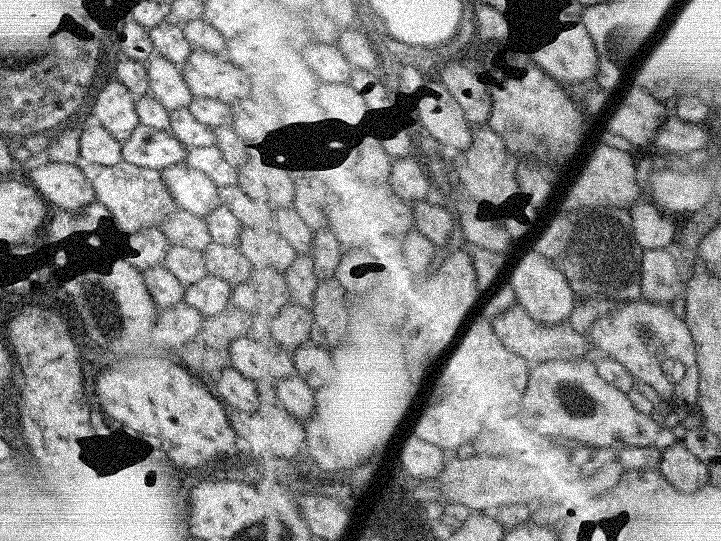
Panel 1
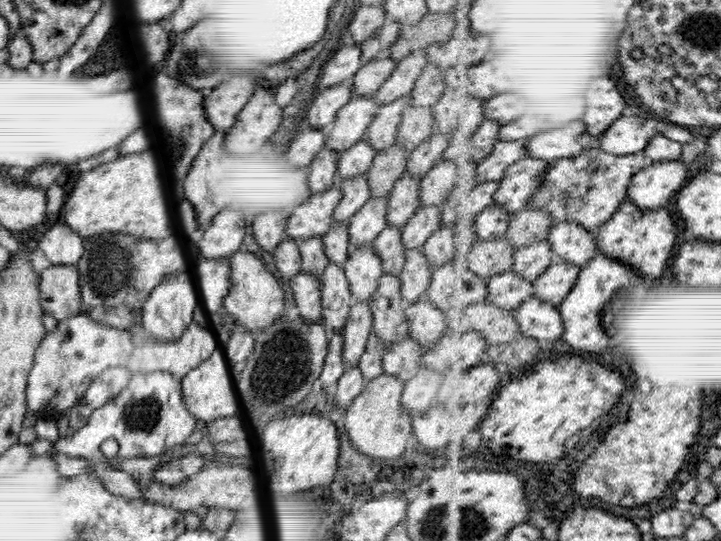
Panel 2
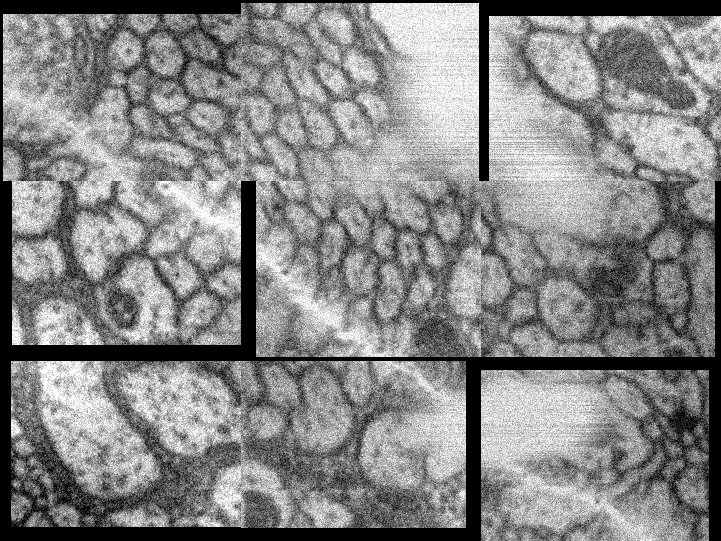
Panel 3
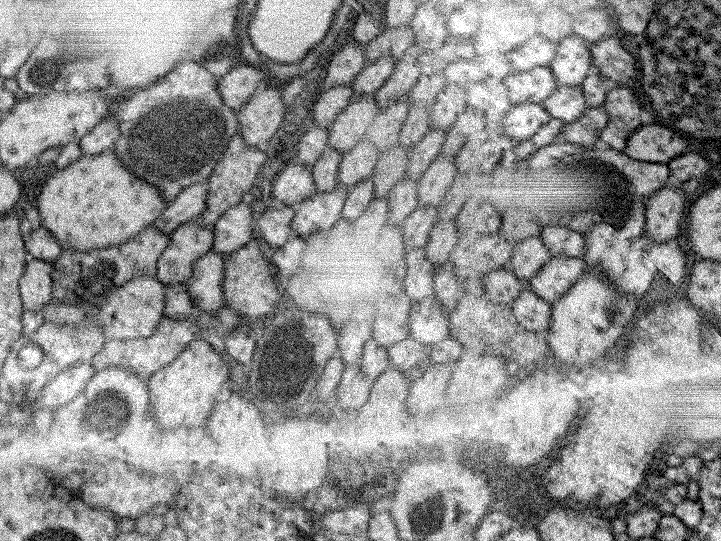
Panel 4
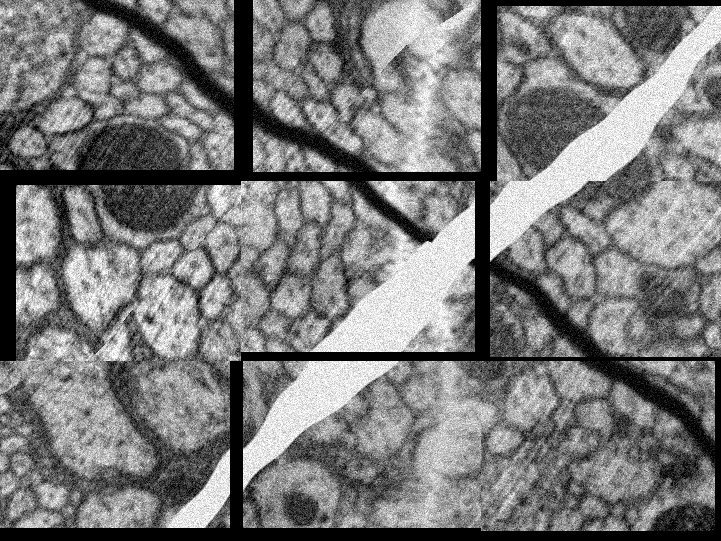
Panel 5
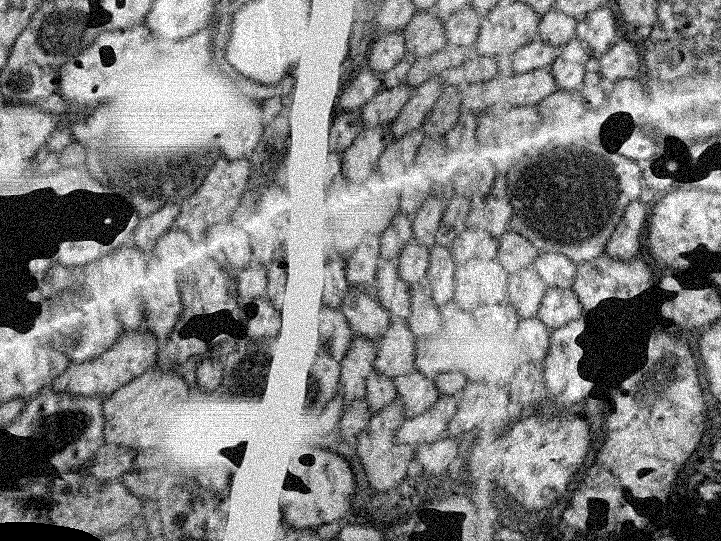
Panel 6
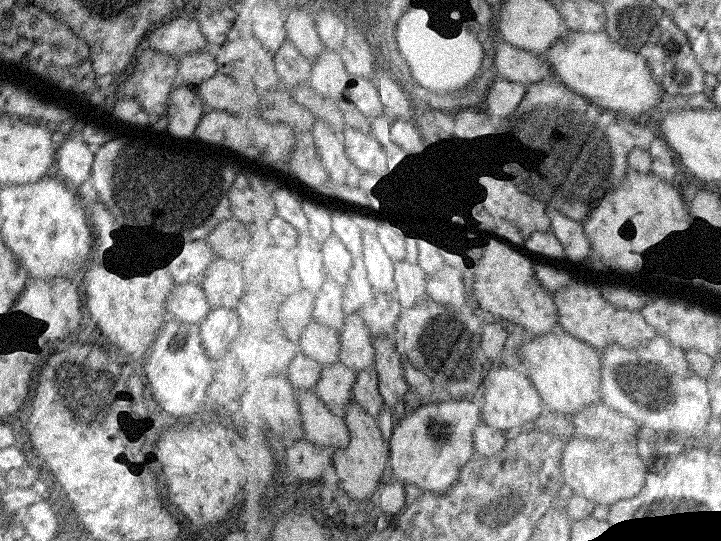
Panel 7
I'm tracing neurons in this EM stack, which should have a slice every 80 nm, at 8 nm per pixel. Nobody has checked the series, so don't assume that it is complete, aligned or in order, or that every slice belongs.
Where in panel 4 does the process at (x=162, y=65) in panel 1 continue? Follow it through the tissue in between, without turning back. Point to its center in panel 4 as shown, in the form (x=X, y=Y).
(x=566, y=104)

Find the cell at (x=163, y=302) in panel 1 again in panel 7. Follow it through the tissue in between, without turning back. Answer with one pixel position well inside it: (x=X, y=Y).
(x=186, y=302)

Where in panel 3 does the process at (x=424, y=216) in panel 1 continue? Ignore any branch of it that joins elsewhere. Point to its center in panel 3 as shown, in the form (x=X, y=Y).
(x=448, y=223)

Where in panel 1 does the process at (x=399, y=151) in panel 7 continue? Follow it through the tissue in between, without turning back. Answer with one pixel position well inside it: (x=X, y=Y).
(x=349, y=112)

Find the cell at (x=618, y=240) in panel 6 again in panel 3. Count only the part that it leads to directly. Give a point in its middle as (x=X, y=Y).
(x=93, y=187)

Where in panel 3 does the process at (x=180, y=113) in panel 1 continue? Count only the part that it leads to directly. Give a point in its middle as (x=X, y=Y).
(x=184, y=133)

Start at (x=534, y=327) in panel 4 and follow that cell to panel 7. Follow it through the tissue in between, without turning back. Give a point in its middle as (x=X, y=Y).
(x=218, y=327)

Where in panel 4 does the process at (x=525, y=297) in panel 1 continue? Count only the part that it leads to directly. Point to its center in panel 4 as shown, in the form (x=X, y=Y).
(x=131, y=311)

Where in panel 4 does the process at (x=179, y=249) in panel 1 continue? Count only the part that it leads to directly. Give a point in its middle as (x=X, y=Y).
(x=529, y=256)

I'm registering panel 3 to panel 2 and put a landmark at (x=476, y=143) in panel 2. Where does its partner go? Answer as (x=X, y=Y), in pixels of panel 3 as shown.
(x=231, y=150)

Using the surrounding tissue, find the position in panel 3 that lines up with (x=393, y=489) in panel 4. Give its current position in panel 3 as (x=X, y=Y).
(x=296, y=490)

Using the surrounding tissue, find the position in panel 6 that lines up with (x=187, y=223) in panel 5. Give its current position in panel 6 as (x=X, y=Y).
(x=533, y=235)

